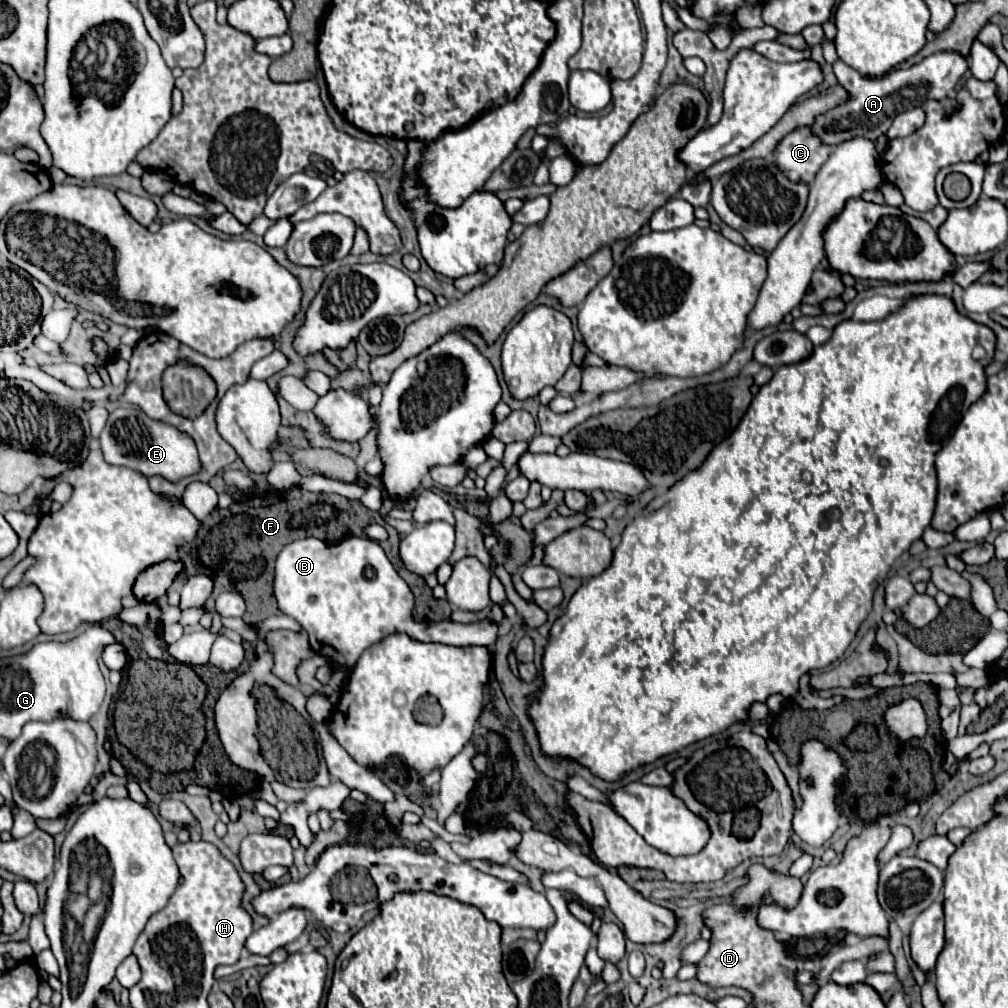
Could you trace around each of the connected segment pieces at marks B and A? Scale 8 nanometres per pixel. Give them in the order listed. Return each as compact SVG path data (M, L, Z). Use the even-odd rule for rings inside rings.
M313 537L289 543L277 557L273 589L275 597L279 597L279 609L307 631L311 649L327 657L335 669L353 669L369 645L393 633L409 635L421 643L457 647L495 647L497 639L497 625L491 621L471 625L455 621L417 623L411 617L413 607L405 603L405 593L411 593L409 585L397 575L383 547L365 537L349 537L337 545ZM367 569L373 573L371 579L365 577Z
M935 53L931 57L925 57L921 63L909 67L909 69L895 69L887 73L881 79L867 79L859 75L855 69L845 65L843 61L833 63L837 81L847 91L847 99L829 109L823 115L817 115L811 123L811 133L821 139L823 145L839 145L843 141L851 141L855 137L865 137L869 141L875 141L879 135L883 135L893 119L913 107L921 107L929 99L945 99L951 89L955 89L957 81L967 71L969 61L965 57L959 57L959 53Z

